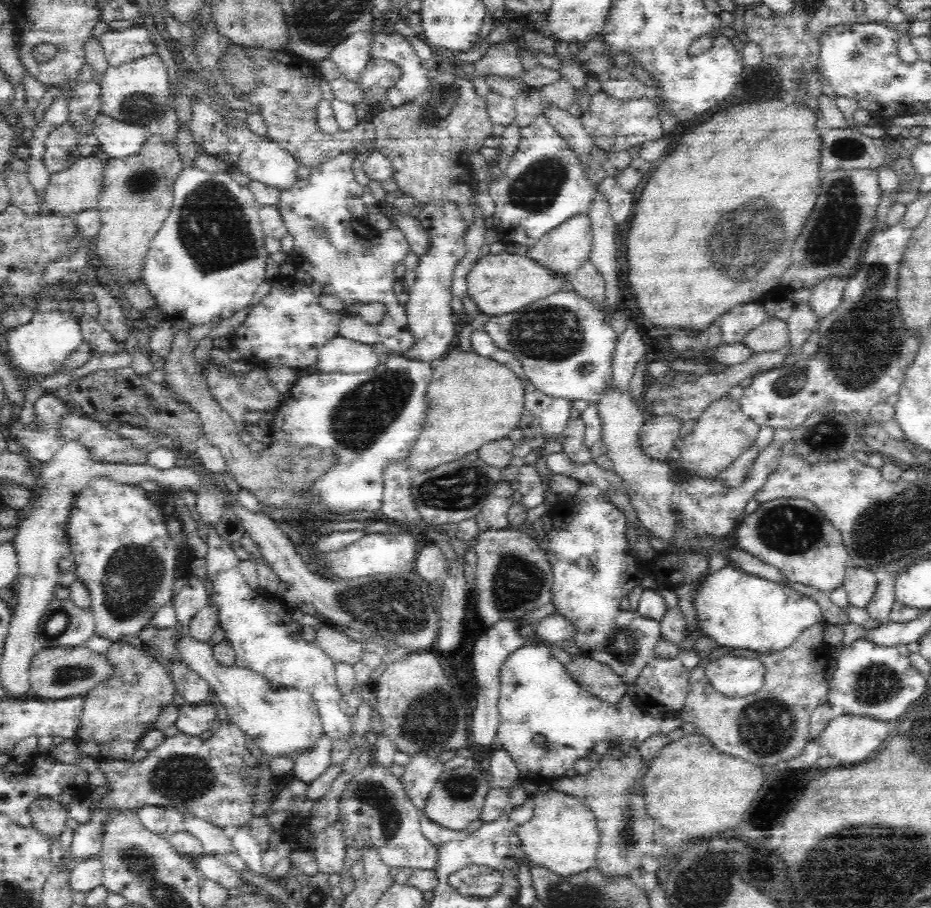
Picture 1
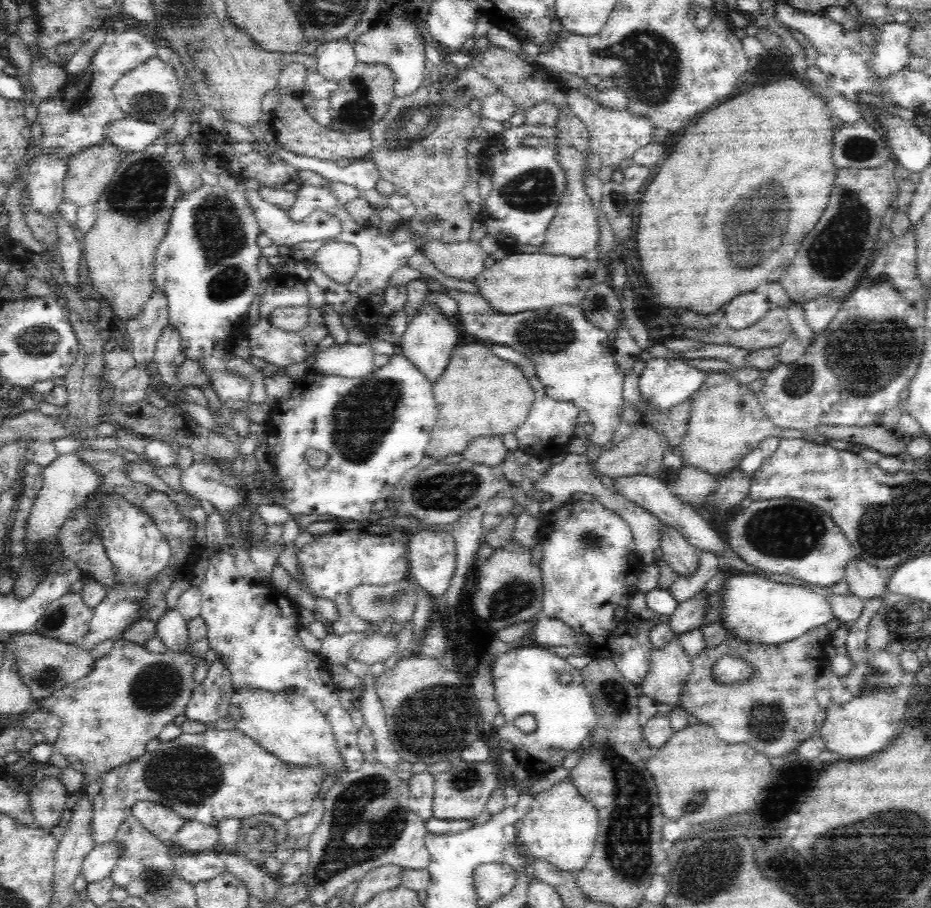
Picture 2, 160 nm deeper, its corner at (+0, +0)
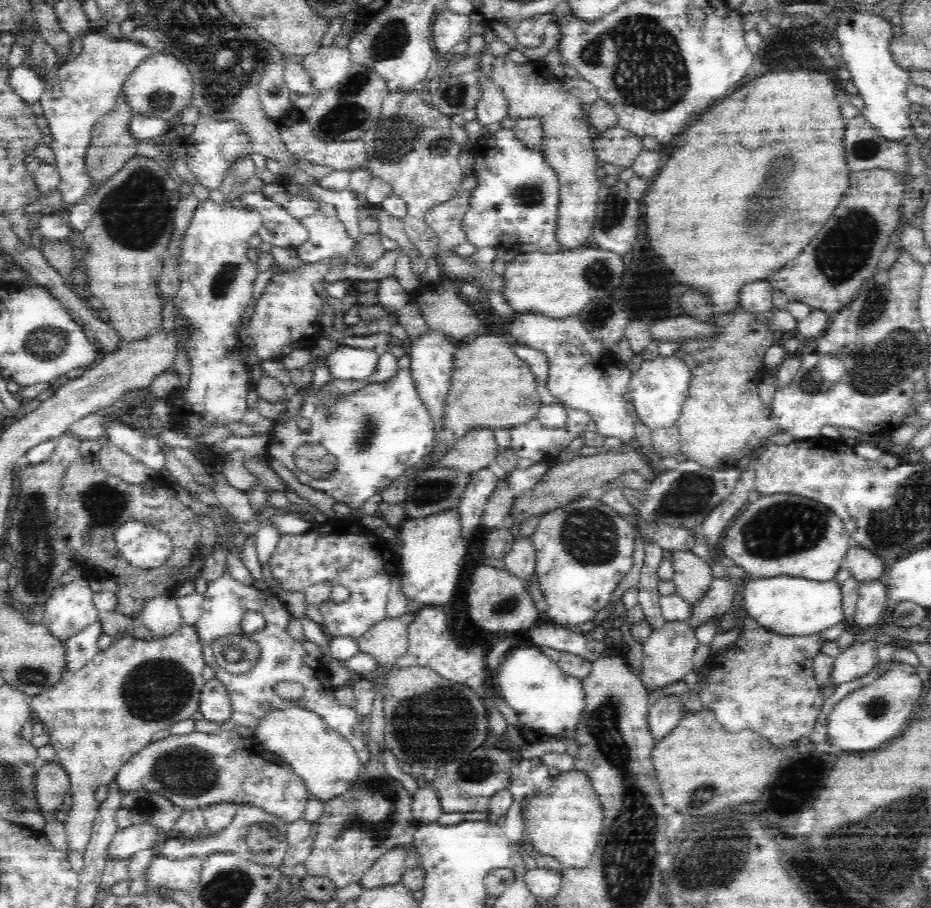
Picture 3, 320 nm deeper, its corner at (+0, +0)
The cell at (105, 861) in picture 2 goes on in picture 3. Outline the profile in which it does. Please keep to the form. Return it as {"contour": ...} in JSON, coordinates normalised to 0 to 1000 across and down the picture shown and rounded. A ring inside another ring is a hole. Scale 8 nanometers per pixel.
{"contour":[[[153,905],[153,907],[137,909],[128,913],[120,925],[116,945],[140,945],[148,937],[163,935],[168,937],[184,920],[173,919],[171,912],[163,907]]]}

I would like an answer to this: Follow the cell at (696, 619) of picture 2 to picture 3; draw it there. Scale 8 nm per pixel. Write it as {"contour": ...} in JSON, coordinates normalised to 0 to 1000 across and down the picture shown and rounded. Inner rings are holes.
{"contour":[[[769,637],[759,652],[758,661],[744,669],[740,688],[748,693],[756,683],[776,680],[785,670],[791,654],[791,643],[784,638]]]}

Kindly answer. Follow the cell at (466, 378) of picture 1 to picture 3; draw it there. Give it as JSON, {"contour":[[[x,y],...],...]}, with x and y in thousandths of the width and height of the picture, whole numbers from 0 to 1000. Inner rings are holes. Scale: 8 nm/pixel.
{"contour":[[[524,368],[496,376],[488,388],[487,405],[475,482],[462,501],[465,507],[473,506],[507,471],[548,472],[575,463],[581,448],[576,415],[541,370]]]}

